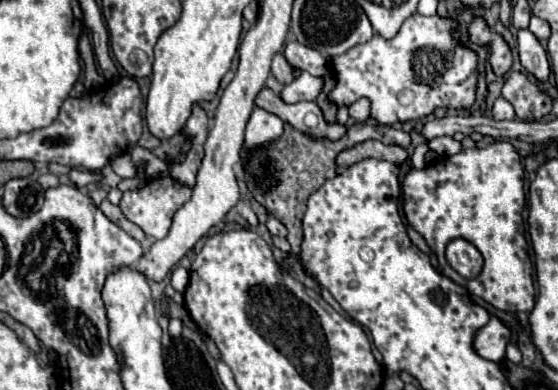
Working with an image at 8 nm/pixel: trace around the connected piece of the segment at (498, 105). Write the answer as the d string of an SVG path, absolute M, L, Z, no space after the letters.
M499 96L499 98L495 100L495 104L493 104L491 116L493 116L495 120L513 120L513 118L515 118L515 110L513 110L513 106L511 106L505 98Z

